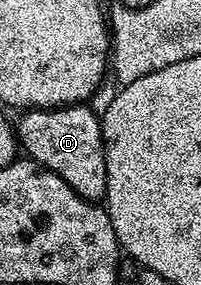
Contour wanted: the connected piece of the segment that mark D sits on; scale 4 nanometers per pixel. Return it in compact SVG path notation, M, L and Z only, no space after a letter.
M72 104L58 108L31 108L27 114L17 122L17 138L27 149L26 157L30 161L37 162L46 170L52 170L77 196L84 198L86 202L102 203L107 197L107 173L105 172L105 156L103 155L103 127L98 113L94 114L87 104Z

